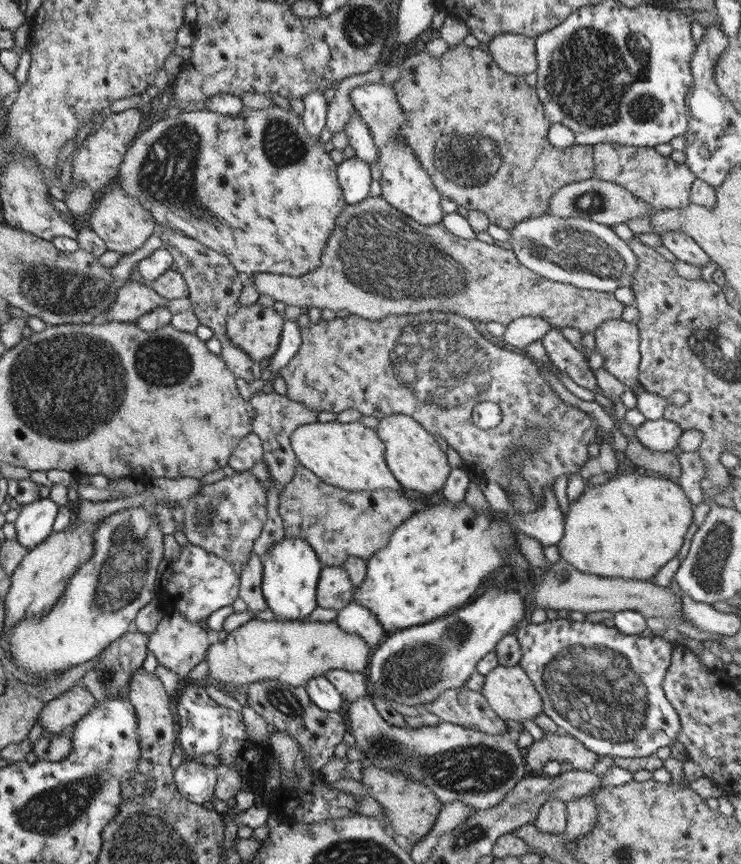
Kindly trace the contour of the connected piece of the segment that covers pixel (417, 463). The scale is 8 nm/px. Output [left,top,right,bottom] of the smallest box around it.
[374,414,450,495]

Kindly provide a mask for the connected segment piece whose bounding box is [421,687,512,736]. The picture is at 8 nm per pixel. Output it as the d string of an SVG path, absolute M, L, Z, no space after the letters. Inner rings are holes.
M461 687L440 692L431 702L422 704L422 711L435 714L441 721L465 728L475 728L487 736L511 734L503 719L499 718L479 692Z

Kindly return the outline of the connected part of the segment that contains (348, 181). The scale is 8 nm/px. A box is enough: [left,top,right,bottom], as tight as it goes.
[336,156,372,205]

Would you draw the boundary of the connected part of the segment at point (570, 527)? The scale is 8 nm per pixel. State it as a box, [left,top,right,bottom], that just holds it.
[556,474,693,581]

